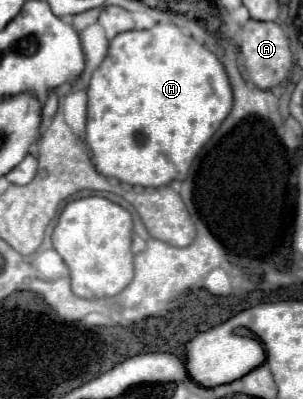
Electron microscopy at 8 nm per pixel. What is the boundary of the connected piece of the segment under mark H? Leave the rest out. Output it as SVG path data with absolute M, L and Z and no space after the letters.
M157 23L155 27L151 27L147 31L125 31L125 33L119 33L115 39L111 39L109 53L107 53L105 61L101 63L101 67L91 77L91 83L87 87L87 97L89 97L89 103L87 103L85 143L91 151L91 157L93 157L93 163L95 163L97 171L101 171L101 175L105 175L105 177L115 177L121 183L139 185L139 187L163 187L163 185L169 185L175 179L183 181L187 177L191 161L197 157L201 147L215 135L217 127L221 127L221 123L225 121L225 117L229 115L231 105L233 105L231 85L229 85L229 79L227 79L225 69L219 63L219 59L207 47L199 45L193 37L185 35L179 27L175 27L171 23Z

